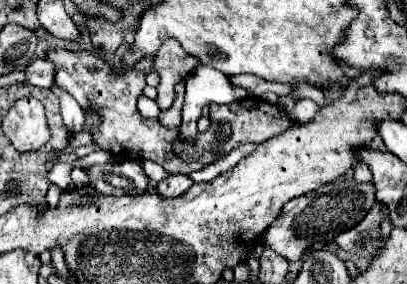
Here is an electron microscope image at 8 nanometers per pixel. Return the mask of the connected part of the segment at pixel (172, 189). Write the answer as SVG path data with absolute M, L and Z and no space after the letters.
M170 174L170 176L166 176L164 180L158 182L156 190L166 198L174 198L174 196L180 196L182 192L186 192L190 186L192 186L190 176L186 176L186 174Z

